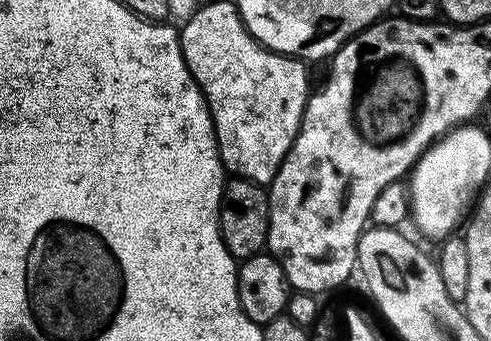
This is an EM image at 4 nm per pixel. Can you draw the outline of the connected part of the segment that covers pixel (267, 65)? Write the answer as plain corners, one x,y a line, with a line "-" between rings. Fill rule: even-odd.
255,38
249,45
245,49
225,49
225,73
197,73
194,79
200,96
209,105
213,133
221,133
217,140
221,164
229,161
233,171
241,169
241,179
265,187
272,182
301,130
311,88
304,60
274,53
-
249,45
253,45
253,53
249,53

